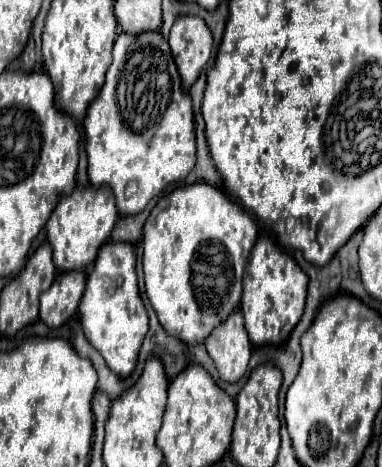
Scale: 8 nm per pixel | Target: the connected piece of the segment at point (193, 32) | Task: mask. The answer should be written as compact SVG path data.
M179 16L171 28L167 42L181 74L183 88L189 90L211 56L211 30L197 16Z

